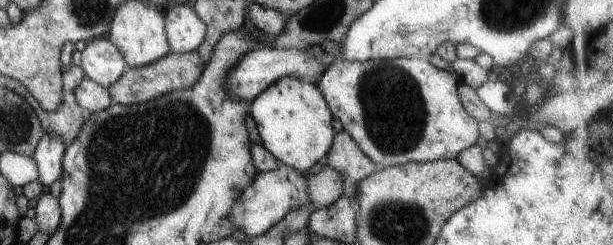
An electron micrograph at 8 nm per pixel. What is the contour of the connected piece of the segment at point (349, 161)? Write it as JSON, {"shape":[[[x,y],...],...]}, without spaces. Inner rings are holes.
{"shape":[[[343,129],[333,133],[331,147],[323,157],[325,165],[341,173],[343,177],[343,193],[349,200],[357,197],[357,183],[371,175],[373,171],[383,169],[380,165],[375,165],[360,149],[355,141],[351,139]]]}

